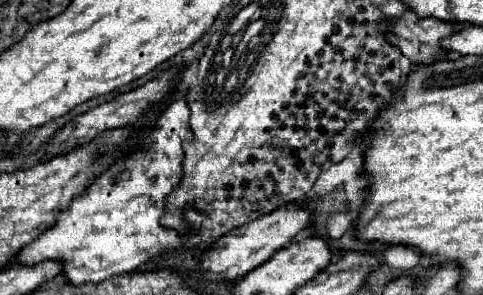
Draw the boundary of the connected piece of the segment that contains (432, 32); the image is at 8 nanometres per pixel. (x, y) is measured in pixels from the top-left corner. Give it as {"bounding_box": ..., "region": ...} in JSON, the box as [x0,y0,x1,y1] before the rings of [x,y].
{"bounding_box":[388,10,458,64],"region":[[[408,10],[398,18],[396,24],[392,24],[388,40],[392,40],[392,44],[398,46],[402,50],[402,54],[410,58],[412,64],[434,64],[434,62],[448,58],[448,50],[442,46],[442,40],[452,36],[456,30],[458,30],[458,26],[454,22],[436,20],[432,16],[418,18],[412,10]]]}

